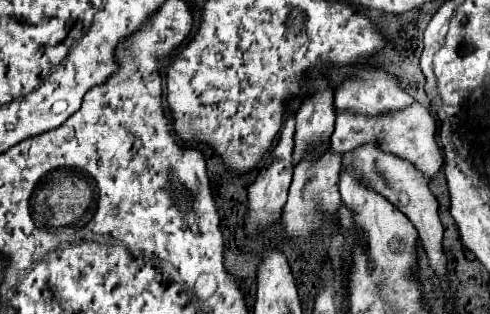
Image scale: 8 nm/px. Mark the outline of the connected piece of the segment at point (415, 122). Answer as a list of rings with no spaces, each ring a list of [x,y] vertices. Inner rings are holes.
[[[412,102],[412,106],[402,108],[398,112],[384,112],[376,116],[364,116],[352,110],[342,110],[336,118],[336,130],[330,136],[334,152],[350,152],[364,142],[376,142],[382,150],[392,152],[400,158],[410,160],[418,170],[422,170],[428,178],[432,178],[444,164],[438,144],[436,144],[436,120],[428,106],[420,102]]]

